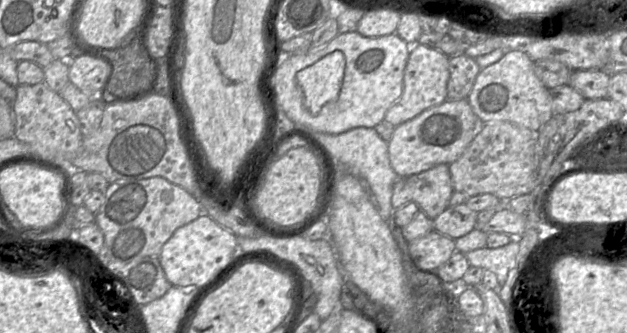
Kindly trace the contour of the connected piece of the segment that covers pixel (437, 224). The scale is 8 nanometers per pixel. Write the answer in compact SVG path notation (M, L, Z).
M465 203L449 206L433 219L433 230L457 239L476 227L477 213Z

